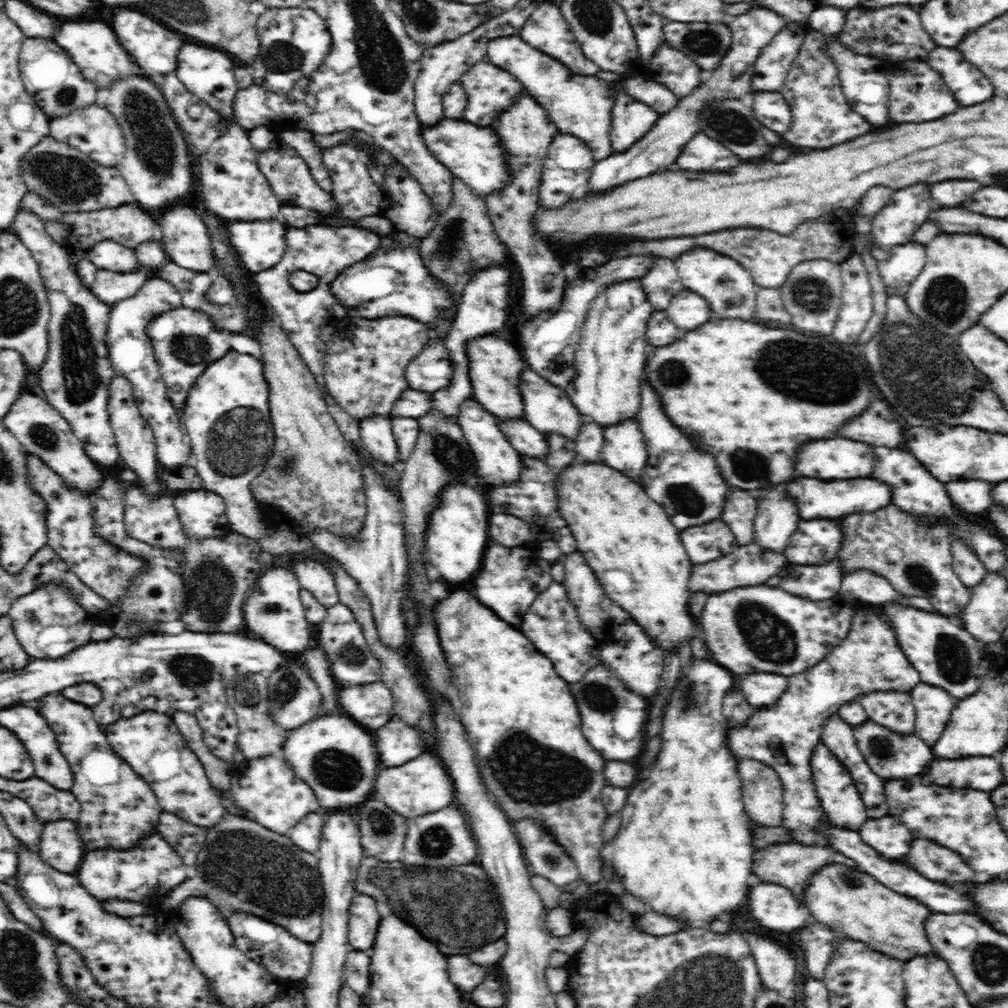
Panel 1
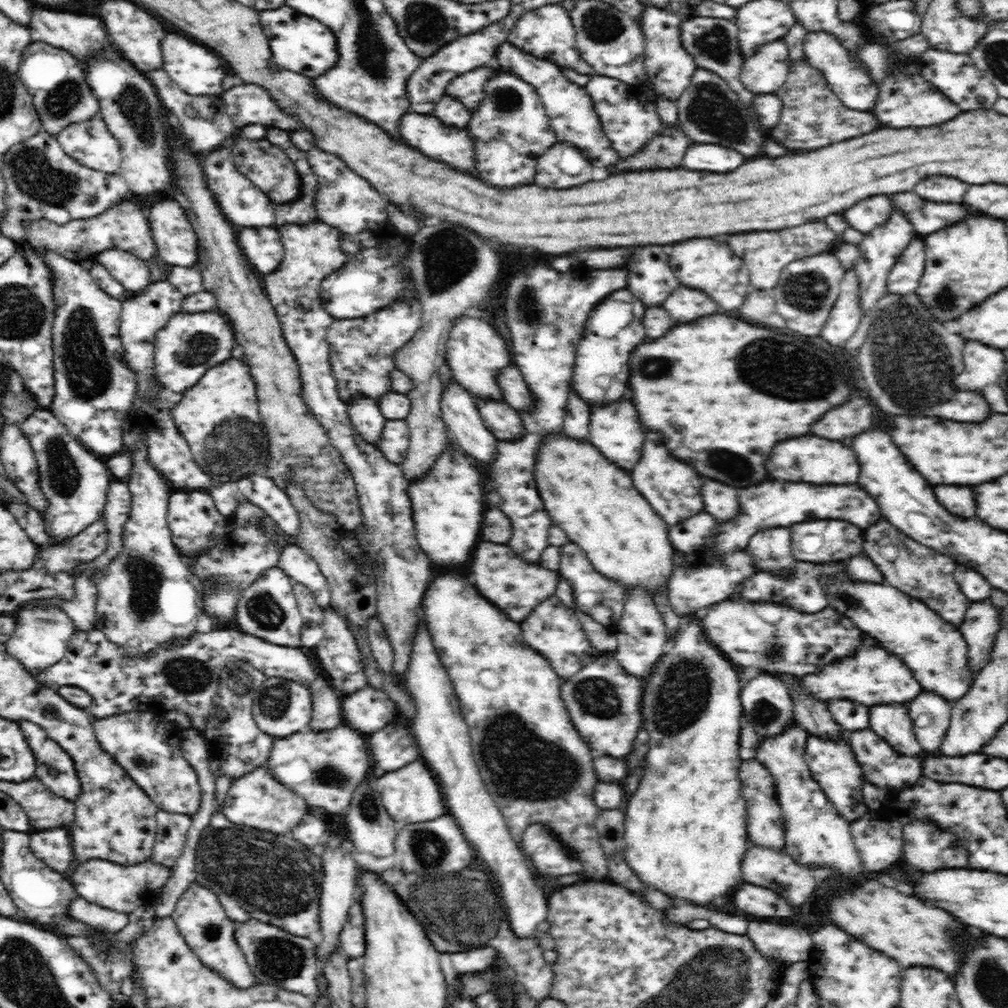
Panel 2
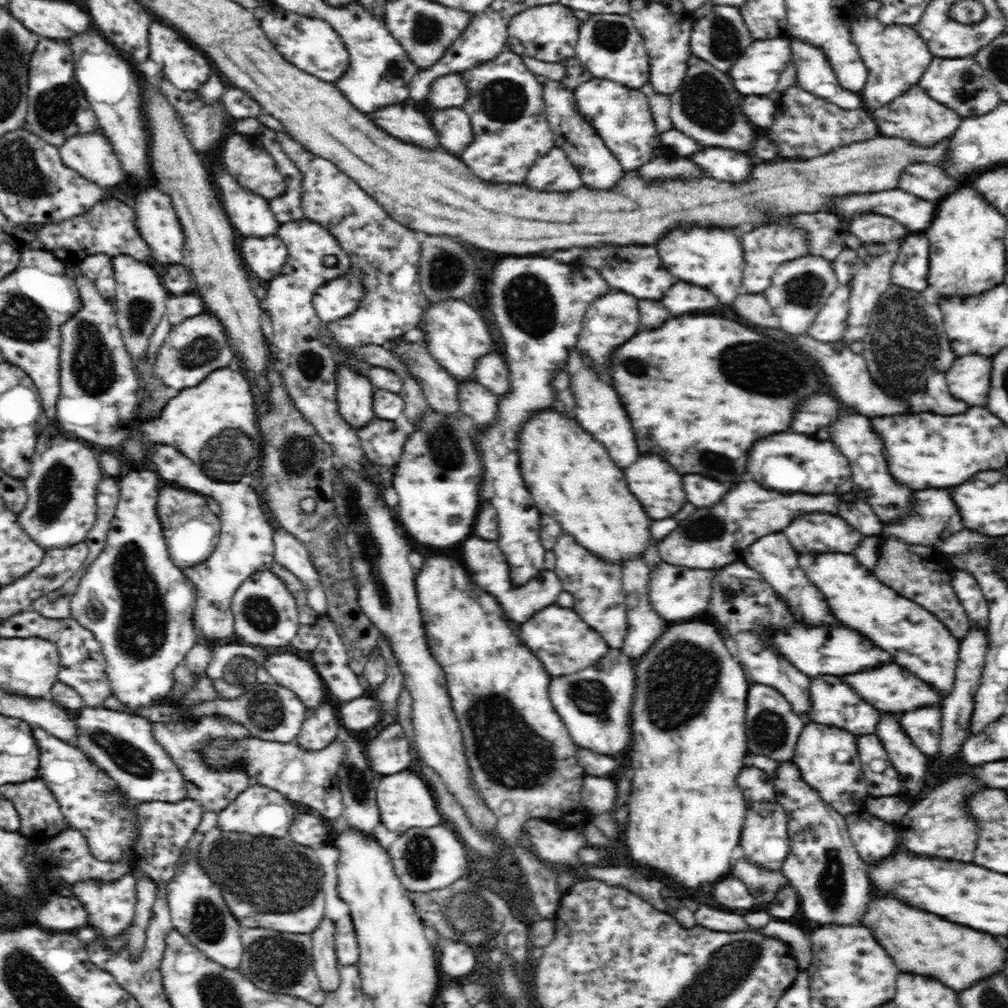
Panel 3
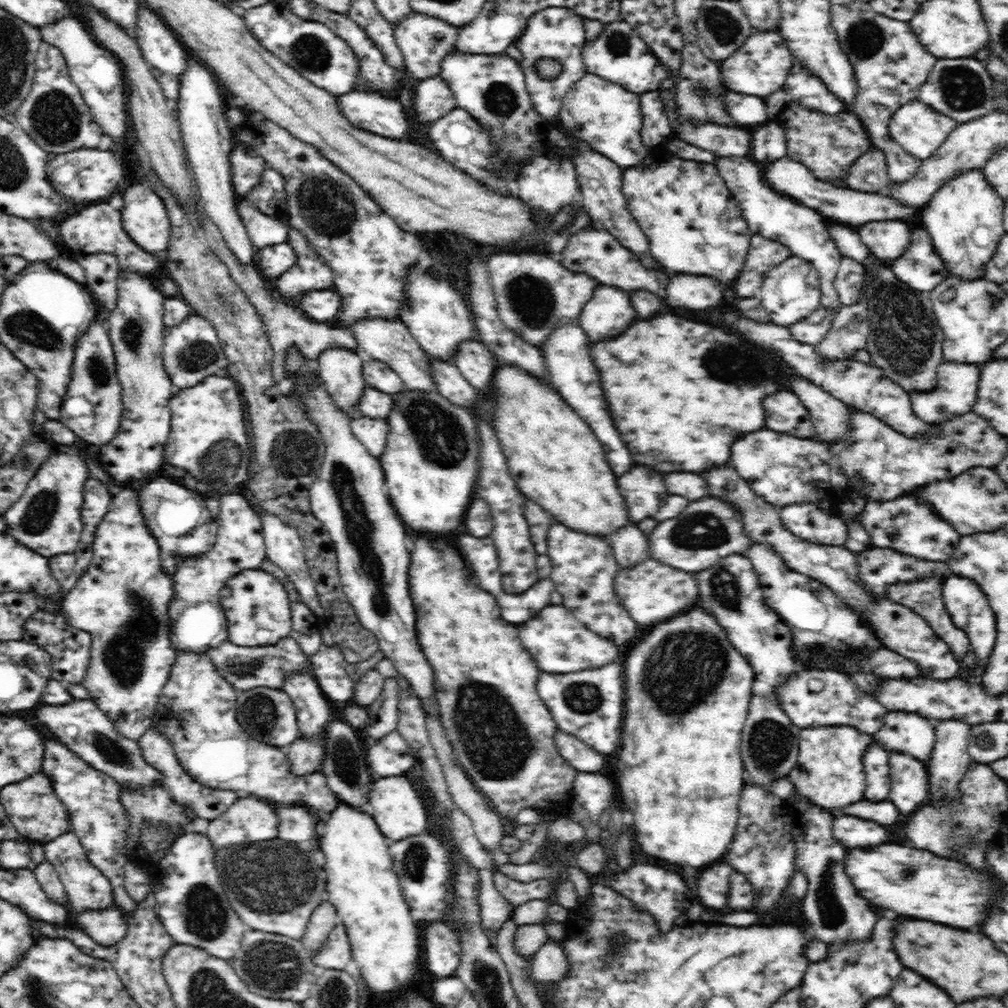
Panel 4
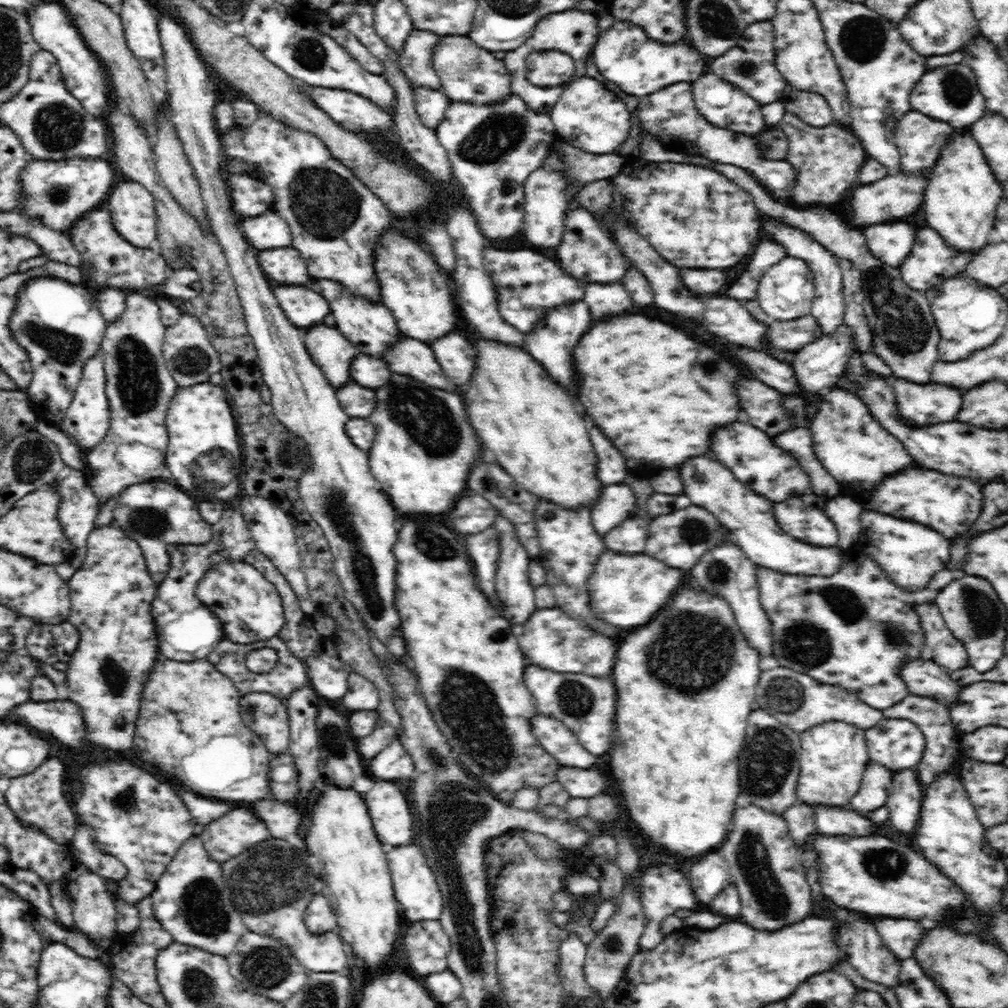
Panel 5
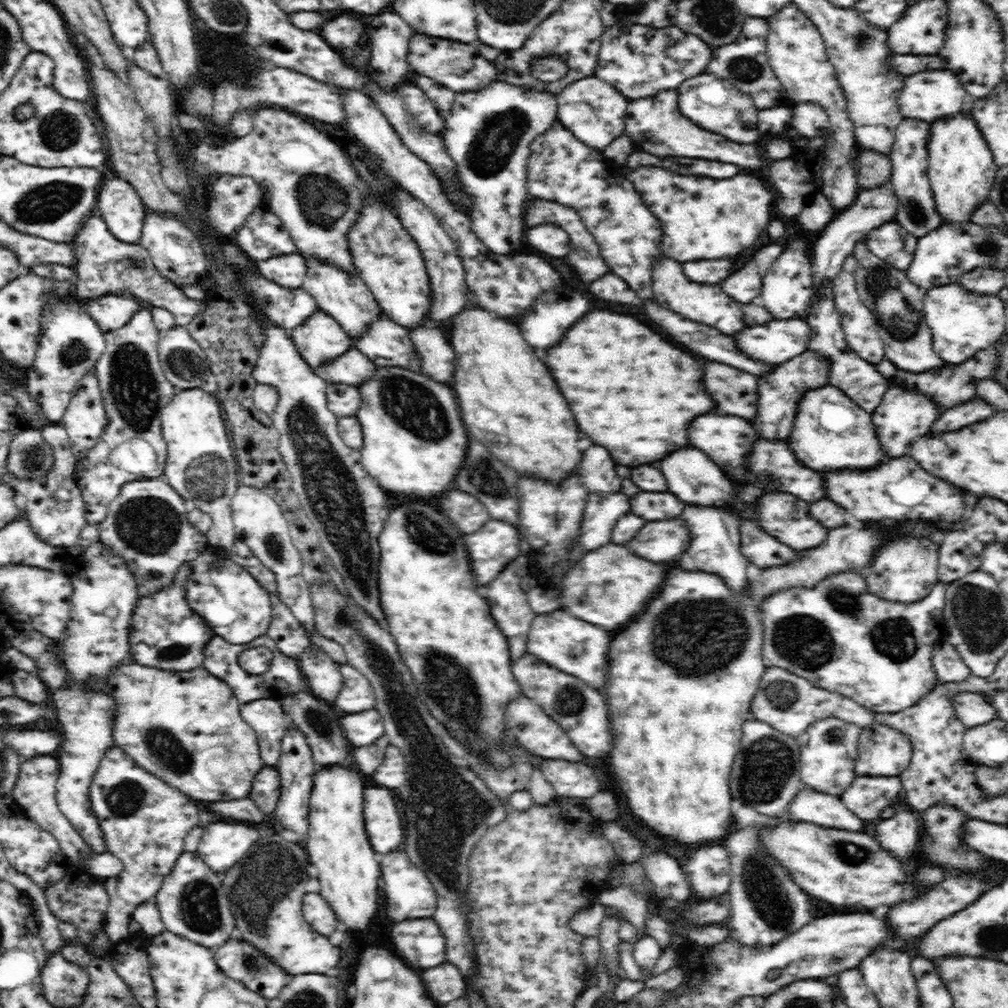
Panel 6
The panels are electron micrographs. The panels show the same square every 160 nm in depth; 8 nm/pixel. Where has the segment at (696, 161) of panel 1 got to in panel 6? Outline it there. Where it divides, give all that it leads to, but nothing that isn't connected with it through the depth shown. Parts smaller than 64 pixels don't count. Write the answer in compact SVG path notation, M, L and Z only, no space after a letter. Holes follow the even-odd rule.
M826 284L820 288L820 302L808 309L804 320L808 322L812 334L807 346L810 351L822 355L828 359L830 370L827 379L830 385L838 387L844 394L849 395L854 402L872 413L882 402L882 396L886 394L891 380L880 374L873 363L860 359L848 346L842 328L842 314L837 310L837 296L832 294L832 284Z

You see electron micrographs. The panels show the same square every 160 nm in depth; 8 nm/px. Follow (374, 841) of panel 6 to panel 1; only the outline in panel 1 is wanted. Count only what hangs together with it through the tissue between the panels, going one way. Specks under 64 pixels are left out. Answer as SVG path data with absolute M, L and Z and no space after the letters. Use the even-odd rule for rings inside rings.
M428 754L418 756L412 762L406 762L404 766L382 770L376 778L376 794L378 800L386 802L392 810L396 810L407 819L430 814L431 811L442 810L443 807L455 804L454 784L450 776L442 767L441 761Z

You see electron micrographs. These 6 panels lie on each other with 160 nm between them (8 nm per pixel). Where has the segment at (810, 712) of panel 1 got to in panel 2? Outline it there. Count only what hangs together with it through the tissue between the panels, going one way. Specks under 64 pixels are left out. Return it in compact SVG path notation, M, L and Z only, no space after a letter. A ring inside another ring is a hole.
M862 632L861 643L856 647L858 654L844 658L844 662L834 662L824 668L820 668L818 674L810 674L802 678L800 686L797 680L797 686L800 690L810 690L809 698L818 698L818 700L838 700L838 698L848 698L862 702L866 706L874 704L908 704L912 698L916 698L923 691L918 679L906 668L906 663L902 662L897 656L886 654L885 647L874 640L873 635ZM792 717L791 722L779 734L772 736L766 737L766 740L760 738L759 743L755 746L755 759L770 771L770 775L774 779L776 797L778 805L781 807L785 826L784 851L794 859L796 864L802 866L805 864L805 866L812 868L814 866L829 866L833 870L832 876L838 878L842 878L842 874L845 874L846 878L862 878L867 872L862 865L860 853L854 845L852 834L850 834L850 824L846 824L846 820L842 822L842 818L838 818L838 814L834 814L834 806L830 806L830 802L826 802L823 790L820 790L818 782L813 780L809 767L806 765L805 746L811 736L808 730L799 729L796 717Z

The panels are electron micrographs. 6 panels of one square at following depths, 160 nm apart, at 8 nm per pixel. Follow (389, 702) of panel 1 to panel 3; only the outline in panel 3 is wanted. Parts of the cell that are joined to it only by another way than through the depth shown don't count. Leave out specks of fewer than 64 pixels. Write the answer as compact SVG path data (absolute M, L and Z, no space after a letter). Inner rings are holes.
M369 693L355 698L350 702L340 703L338 708L340 708L340 710L338 710L338 715L343 727L348 726L350 730L364 730L364 728L368 730L369 728L374 727L374 725L381 719L381 708L379 702Z

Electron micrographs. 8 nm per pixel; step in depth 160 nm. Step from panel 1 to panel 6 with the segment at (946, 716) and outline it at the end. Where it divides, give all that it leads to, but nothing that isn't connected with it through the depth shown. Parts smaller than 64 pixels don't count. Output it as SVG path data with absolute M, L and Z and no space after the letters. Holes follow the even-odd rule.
M870 724L868 728L862 730L860 742L864 748L860 748L856 766L858 777L864 774L874 777L899 777L902 771L910 766L912 756L912 745L909 738L897 730L890 730L890 727L882 724Z

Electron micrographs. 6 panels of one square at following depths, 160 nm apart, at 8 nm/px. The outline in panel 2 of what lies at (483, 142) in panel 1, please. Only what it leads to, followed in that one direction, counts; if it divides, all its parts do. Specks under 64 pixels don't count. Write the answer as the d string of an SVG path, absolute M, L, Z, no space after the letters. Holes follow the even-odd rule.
M410 111L402 118L400 133L406 144L418 149L427 157L446 164L451 170L466 172L469 176L477 177L473 135L468 127L450 126L433 114L423 115Z

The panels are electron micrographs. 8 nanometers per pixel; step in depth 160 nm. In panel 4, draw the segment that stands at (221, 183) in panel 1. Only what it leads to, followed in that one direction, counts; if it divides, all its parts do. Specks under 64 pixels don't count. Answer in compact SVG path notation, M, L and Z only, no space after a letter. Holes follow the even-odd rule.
M242 200L236 210L246 232L257 248L287 242L287 231L292 227L287 220L264 214L250 200Z

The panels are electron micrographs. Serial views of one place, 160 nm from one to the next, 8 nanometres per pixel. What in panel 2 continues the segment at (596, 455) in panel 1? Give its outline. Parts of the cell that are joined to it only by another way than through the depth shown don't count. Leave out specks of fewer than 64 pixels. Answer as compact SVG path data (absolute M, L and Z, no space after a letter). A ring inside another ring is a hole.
M572 386L569 388L565 411L563 432L573 439L588 441L591 407L586 402L579 400Z

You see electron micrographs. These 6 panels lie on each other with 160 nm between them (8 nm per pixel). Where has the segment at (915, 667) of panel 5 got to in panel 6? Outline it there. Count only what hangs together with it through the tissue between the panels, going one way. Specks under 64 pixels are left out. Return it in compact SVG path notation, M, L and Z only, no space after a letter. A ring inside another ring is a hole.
M958 691L951 696L950 702L967 729L988 724L995 719L993 708L979 694Z

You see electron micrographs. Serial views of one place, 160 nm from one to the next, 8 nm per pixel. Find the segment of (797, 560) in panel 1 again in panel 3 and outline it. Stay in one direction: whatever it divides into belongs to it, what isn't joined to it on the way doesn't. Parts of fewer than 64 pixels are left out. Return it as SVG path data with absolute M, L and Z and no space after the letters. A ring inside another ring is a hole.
M806 514L792 520L782 530L798 553L852 552L858 544L866 541L859 530L846 524L834 514Z

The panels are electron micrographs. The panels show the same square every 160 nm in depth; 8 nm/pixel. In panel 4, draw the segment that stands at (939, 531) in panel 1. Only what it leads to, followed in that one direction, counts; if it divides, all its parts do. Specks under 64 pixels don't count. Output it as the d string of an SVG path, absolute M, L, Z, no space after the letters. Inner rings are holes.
M926 575L919 579L911 579L910 582L888 583L886 586L886 596L894 602L904 603L910 609L916 611L917 614L920 614L933 627L938 637L948 643L950 650L956 655L957 660L960 661L964 658L966 652L971 650L971 642L969 635L953 622L952 617L948 613L944 597L942 597L943 586L944 577L942 575Z

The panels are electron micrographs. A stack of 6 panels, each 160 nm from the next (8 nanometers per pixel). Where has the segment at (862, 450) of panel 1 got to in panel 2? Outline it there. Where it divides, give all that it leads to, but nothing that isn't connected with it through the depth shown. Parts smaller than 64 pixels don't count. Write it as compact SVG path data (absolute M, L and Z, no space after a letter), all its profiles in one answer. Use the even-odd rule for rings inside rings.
M802 436L790 438L790 442L782 442L782 450L774 454L774 462L770 462L770 474L776 480L788 482L812 482L812 484L856 484L858 480L858 460L854 452L836 440Z

